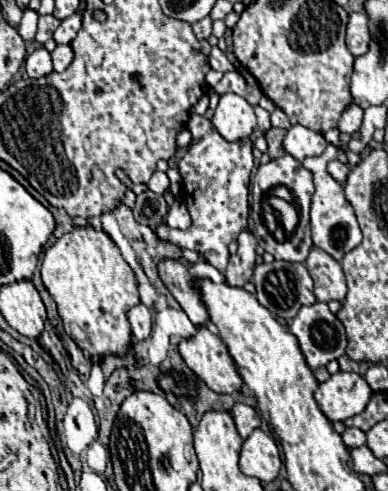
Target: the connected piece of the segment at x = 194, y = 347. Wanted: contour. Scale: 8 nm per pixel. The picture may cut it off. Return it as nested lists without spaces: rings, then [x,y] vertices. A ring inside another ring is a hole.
[[[199,328],[197,336],[181,340],[179,352],[185,364],[215,392],[241,392],[243,378],[225,342],[211,328]]]

